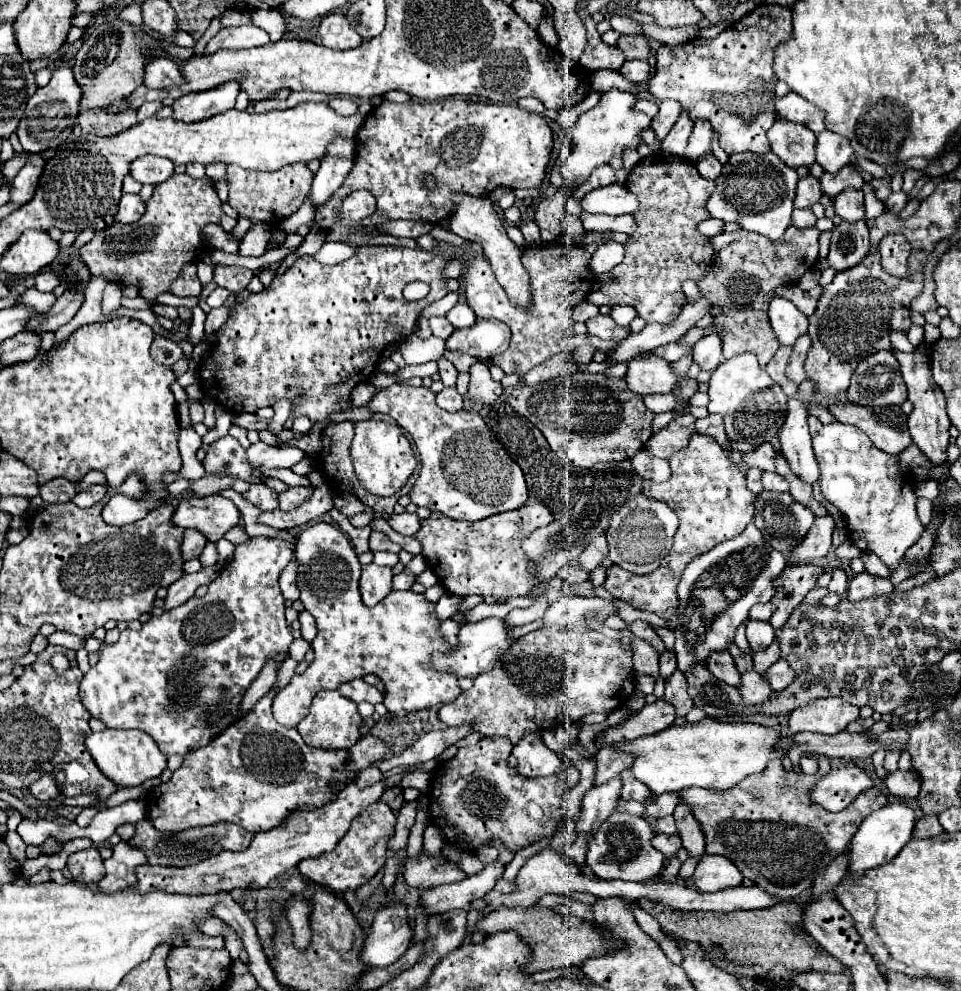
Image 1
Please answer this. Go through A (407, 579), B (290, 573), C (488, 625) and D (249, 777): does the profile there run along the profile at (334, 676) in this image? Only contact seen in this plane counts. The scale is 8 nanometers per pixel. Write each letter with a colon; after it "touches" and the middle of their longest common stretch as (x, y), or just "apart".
A: touches (401, 590)
B: touches (296, 577)
C: touches (443, 670)
D: touches (274, 716)

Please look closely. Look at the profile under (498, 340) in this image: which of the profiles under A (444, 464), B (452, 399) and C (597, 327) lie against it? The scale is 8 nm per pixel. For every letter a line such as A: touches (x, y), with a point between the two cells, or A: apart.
A: apart
B: apart
C: apart

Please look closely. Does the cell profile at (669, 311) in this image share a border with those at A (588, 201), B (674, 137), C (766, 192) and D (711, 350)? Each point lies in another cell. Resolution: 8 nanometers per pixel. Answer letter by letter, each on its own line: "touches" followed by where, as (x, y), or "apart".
A: touches (634, 195)
B: touches (672, 153)
C: touches (708, 200)
D: apart

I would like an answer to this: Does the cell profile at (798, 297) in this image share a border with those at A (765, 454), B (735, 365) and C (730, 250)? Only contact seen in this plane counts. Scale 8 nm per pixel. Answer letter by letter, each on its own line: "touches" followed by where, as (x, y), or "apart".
A: apart
B: apart
C: touches (782, 286)

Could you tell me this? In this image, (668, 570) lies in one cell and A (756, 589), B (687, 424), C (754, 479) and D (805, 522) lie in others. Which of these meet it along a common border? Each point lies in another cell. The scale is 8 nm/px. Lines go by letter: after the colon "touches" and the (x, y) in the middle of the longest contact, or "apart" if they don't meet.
A: touches (698, 557)
B: touches (682, 449)
C: touches (748, 487)
D: touches (754, 508)

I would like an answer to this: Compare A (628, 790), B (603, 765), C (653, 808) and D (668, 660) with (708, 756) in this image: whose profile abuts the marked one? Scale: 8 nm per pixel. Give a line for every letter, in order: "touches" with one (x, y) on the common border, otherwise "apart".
A: touches (640, 781)
B: touches (626, 753)
C: touches (665, 792)
D: apart

